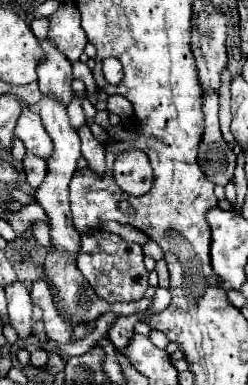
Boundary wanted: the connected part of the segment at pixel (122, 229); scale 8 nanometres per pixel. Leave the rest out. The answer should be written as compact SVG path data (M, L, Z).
M115 221L104 223L101 226L101 230L115 233L123 239L136 242L141 246L144 246L149 241L149 238L140 230L133 228L130 225L122 225Z

